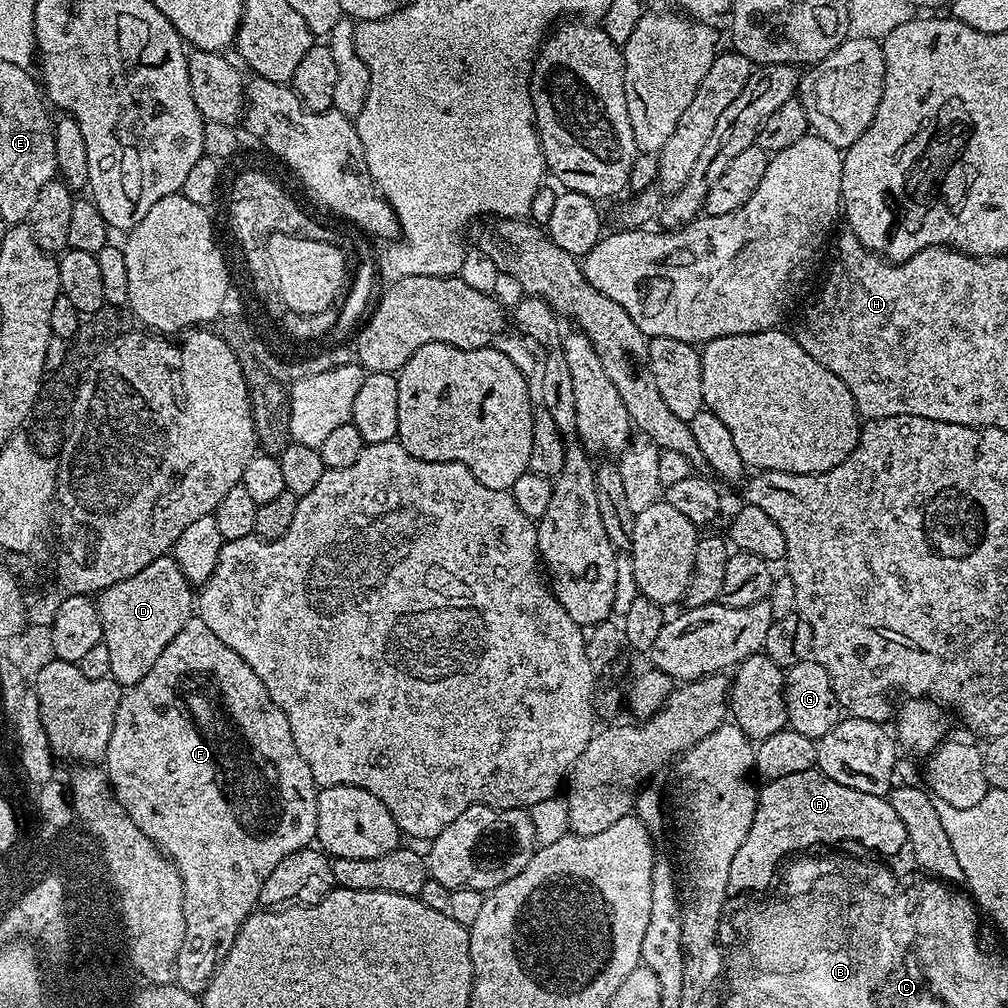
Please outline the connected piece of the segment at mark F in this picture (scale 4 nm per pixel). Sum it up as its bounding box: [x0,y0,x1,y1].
[103,614,317,994]

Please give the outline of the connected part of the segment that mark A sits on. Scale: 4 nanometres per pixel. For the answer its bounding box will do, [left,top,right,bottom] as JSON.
[730,768,908,888]

